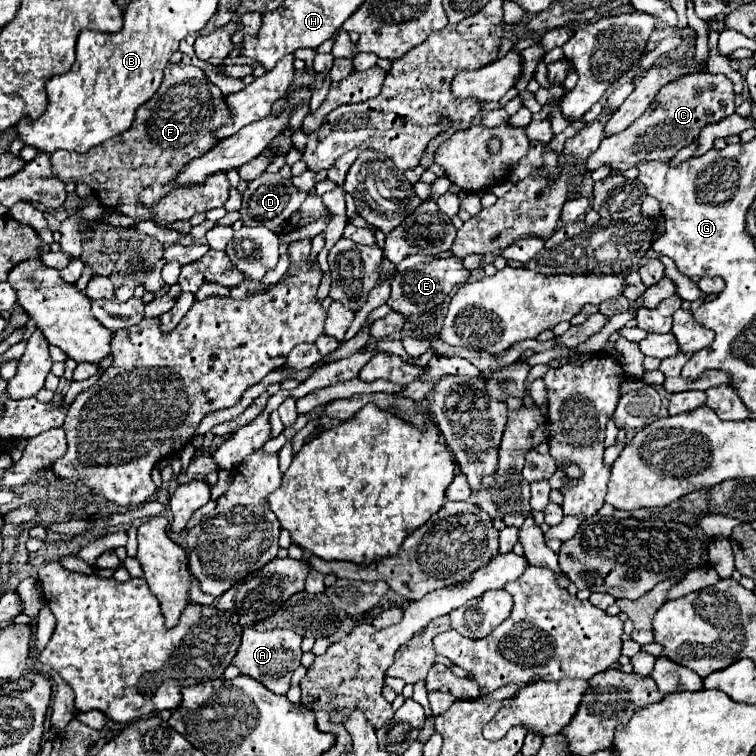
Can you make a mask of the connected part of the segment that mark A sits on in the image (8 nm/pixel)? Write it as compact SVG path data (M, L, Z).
M245 628L241 634L241 646L231 660L233 666L241 670L241 674L251 676L253 680L261 682L273 694L287 694L291 674L299 668L301 660L301 638L293 630L269 630L259 632L253 628Z

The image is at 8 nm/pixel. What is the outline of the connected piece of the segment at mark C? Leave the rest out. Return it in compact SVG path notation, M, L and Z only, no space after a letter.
M723 74L687 76L679 84L667 84L663 96L659 94L655 104L623 132L607 136L601 146L585 160L585 170L593 172L599 166L611 166L615 172L623 172L639 162L659 160L669 162L681 148L693 144L707 124L715 124L735 112L733 84Z

